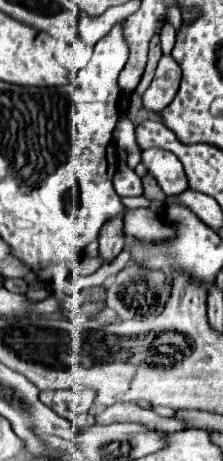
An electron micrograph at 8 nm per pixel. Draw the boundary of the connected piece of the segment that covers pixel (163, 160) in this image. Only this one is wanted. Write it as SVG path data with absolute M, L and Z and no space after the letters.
M153 147L143 151L141 161L149 169L149 173L157 179L159 187L167 197L175 197L189 189L183 165L171 151Z

